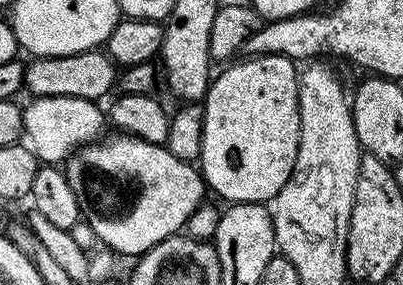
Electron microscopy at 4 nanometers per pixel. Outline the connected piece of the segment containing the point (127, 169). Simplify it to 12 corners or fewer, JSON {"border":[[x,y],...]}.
{"border":[[115,132],[65,162],[82,221],[116,255],[178,235],[205,183]]}

